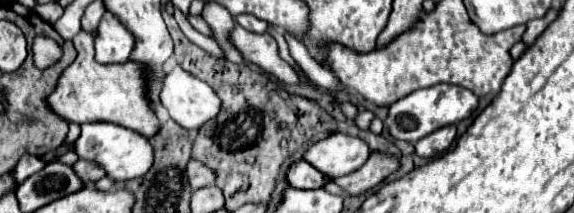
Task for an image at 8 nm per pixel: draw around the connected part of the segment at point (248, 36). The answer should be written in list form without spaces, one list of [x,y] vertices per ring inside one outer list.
[[[236,24],[230,34],[230,40],[242,52],[246,62],[258,64],[264,72],[272,74],[284,84],[298,84],[298,74],[288,62],[280,58],[276,40],[270,34],[254,34]]]

